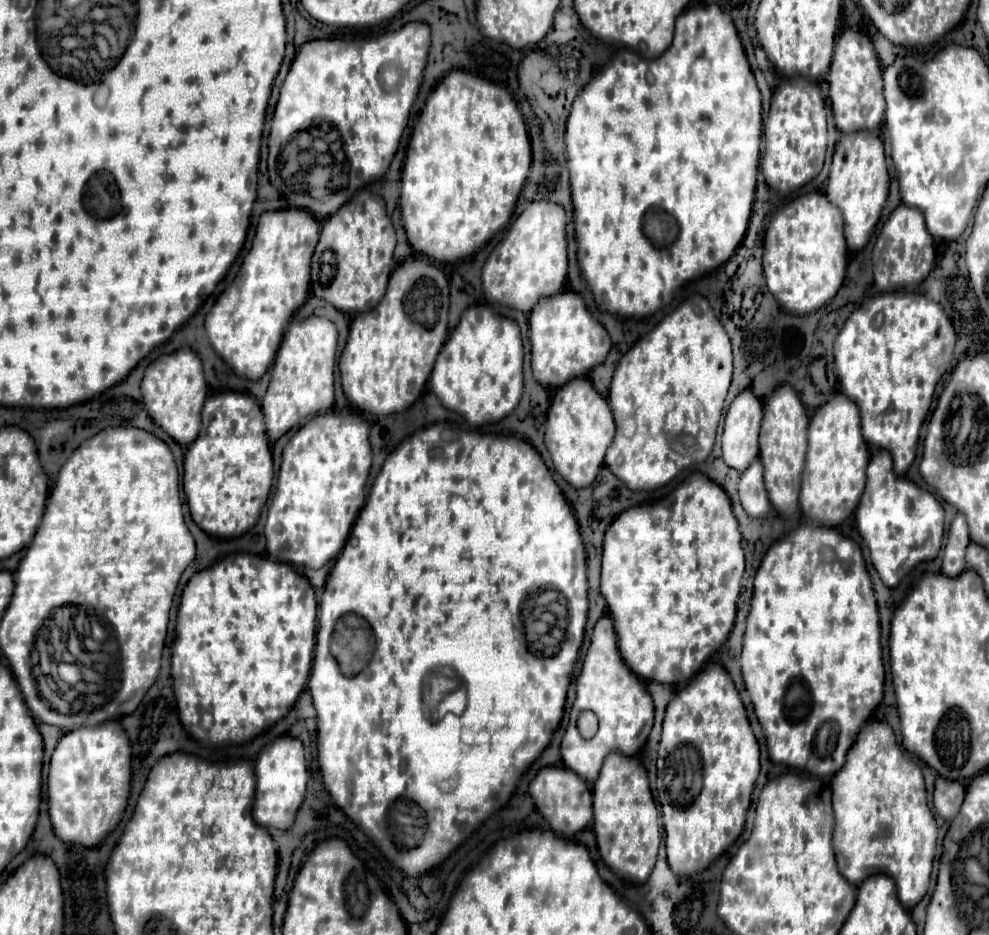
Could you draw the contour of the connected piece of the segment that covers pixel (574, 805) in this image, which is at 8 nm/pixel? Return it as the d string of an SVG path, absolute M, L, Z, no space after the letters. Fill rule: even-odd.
M564 766L542 768L536 778L530 782L530 796L536 802L538 812L548 820L552 832L562 838L570 838L576 832L584 830L592 820L592 792L590 786L580 780L574 772L568 772Z

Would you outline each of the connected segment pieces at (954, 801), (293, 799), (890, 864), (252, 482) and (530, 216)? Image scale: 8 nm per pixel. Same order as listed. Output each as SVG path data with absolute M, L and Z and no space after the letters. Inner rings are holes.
M938 778L936 780L936 790L934 790L934 808L936 808L936 812L946 822L952 822L956 818L956 814L960 812L960 806L964 802L964 794L966 794L964 784Z
M280 736L270 742L256 760L256 794L254 794L254 820L264 828L288 830L294 824L296 812L304 802L308 782L308 768L304 748L298 738Z
M868 722L856 744L846 756L844 768L832 778L832 802L834 802L834 852L840 874L854 886L860 886L872 874L884 874L894 880L900 902L906 910L912 910L928 892L932 862L936 854L936 820L928 808L922 770L914 760L898 746L892 728L886 722ZM882 826L892 826L892 834L882 836Z
M220 392L206 400L200 436L184 458L184 492L192 520L214 538L236 538L260 518L272 486L272 454L264 432L264 414L254 396Z
M546 200L526 206L482 268L482 288L488 304L532 312L542 298L550 298L564 290L568 272L564 226L566 212L562 206Z

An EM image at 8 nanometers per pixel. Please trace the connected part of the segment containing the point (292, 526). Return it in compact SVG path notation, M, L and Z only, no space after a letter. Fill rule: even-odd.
M326 412L300 428L284 448L278 484L268 506L264 534L270 558L312 570L334 560L364 506L370 462L368 424L360 416Z

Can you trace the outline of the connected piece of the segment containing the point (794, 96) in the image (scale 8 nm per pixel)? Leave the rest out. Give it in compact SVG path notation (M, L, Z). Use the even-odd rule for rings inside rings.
M784 80L772 94L772 106L766 120L766 150L762 158L762 176L780 196L820 174L826 154L826 104L818 84L810 80Z

